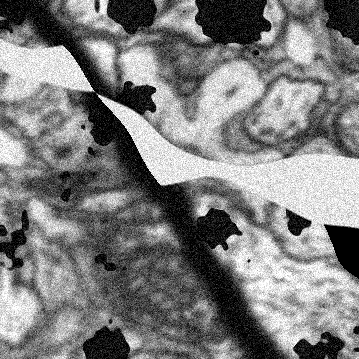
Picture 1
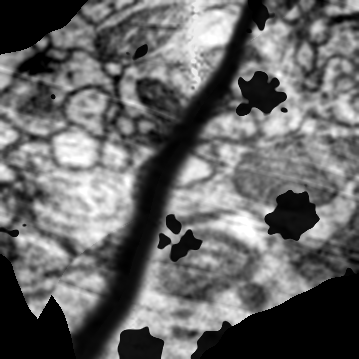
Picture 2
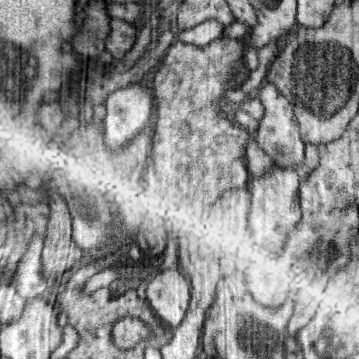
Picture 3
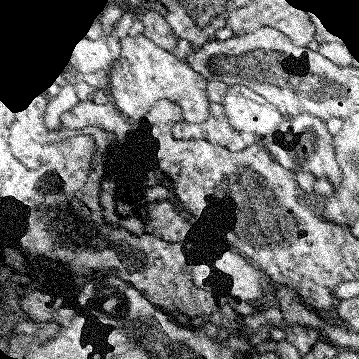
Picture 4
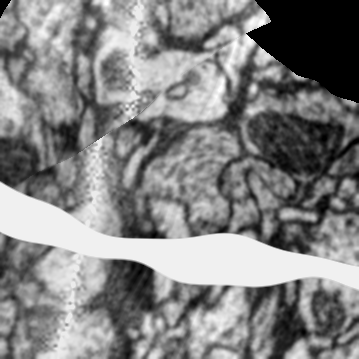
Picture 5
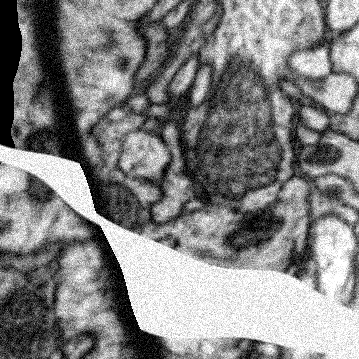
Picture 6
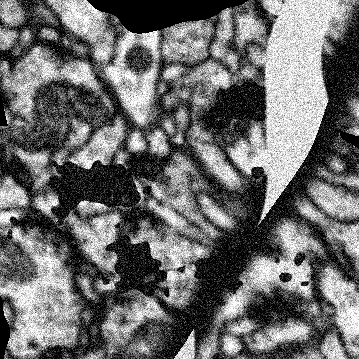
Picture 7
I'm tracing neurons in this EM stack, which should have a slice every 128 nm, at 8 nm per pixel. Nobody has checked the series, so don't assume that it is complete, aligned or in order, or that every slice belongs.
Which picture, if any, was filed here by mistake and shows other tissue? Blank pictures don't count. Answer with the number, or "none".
1

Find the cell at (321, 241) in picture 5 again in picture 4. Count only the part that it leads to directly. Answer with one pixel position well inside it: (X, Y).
(281, 5)

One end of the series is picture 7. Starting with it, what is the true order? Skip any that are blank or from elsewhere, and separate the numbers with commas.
7, 5, 3, 4, 2, 6

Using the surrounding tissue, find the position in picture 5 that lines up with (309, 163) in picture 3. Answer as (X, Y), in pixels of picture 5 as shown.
(243, 358)

